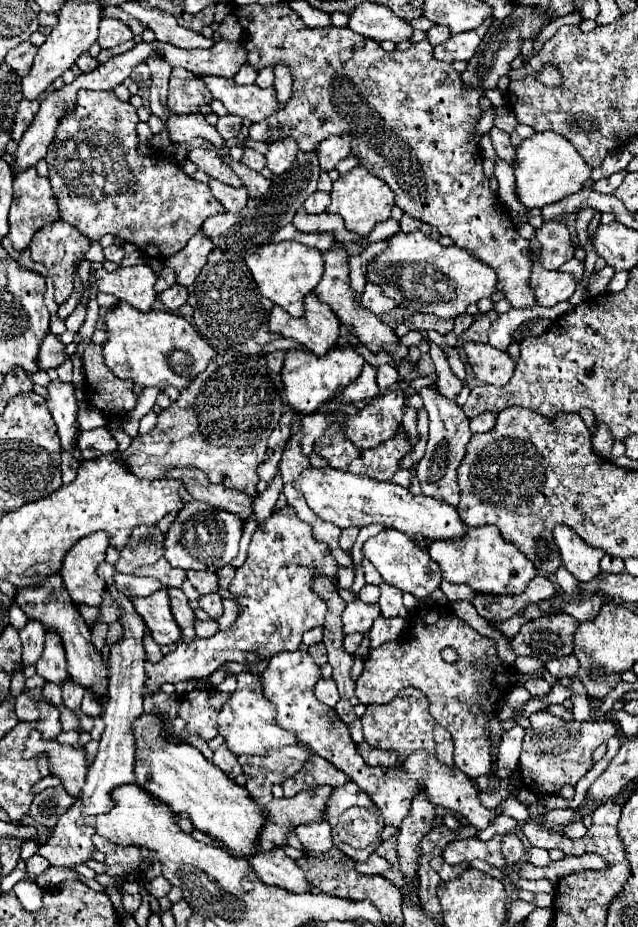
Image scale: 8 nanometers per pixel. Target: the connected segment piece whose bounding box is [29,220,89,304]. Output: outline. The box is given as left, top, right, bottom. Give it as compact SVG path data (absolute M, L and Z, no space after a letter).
M59 220L55 224L49 224L45 228L41 228L33 240L31 240L31 258L33 262L39 262L43 264L47 270L49 270L49 276L55 284L55 302L57 304L63 304L71 292L73 292L73 282L75 282L75 266L77 262L85 256L85 252L89 250L89 238L83 236L77 228L73 228L71 224Z

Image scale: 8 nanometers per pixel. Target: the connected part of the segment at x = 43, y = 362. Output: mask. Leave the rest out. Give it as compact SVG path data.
M47 334L45 340L41 342L41 350L39 350L39 368L47 370L47 368L57 368L59 364L63 364L67 360L67 352L65 352L65 344L55 336L55 334Z

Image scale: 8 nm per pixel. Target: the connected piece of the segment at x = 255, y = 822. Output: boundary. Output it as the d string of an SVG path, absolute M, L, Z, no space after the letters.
M143 714L135 724L135 778L141 788L151 792L173 812L185 812L193 826L215 842L221 842L235 858L251 858L259 848L259 834L265 826L265 808L257 804L245 786L227 778L215 764L189 744L171 744L163 732L163 720L151 714Z

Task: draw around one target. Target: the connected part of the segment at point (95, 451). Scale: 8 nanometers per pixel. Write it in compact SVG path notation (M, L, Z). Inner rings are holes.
M95 428L89 432L81 432L77 446L79 446L85 460L93 460L93 458L99 458L103 454L111 454L117 450L117 442L109 434L107 428Z

